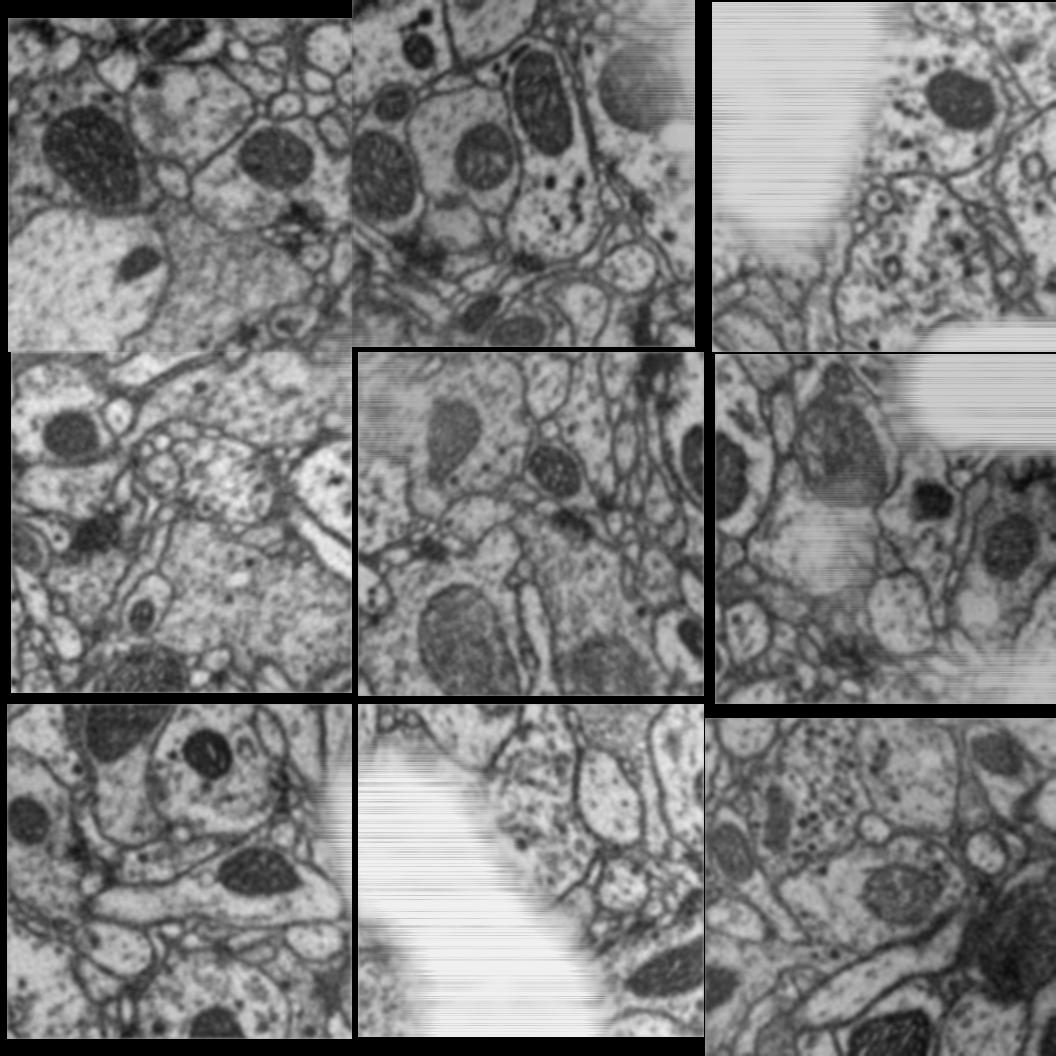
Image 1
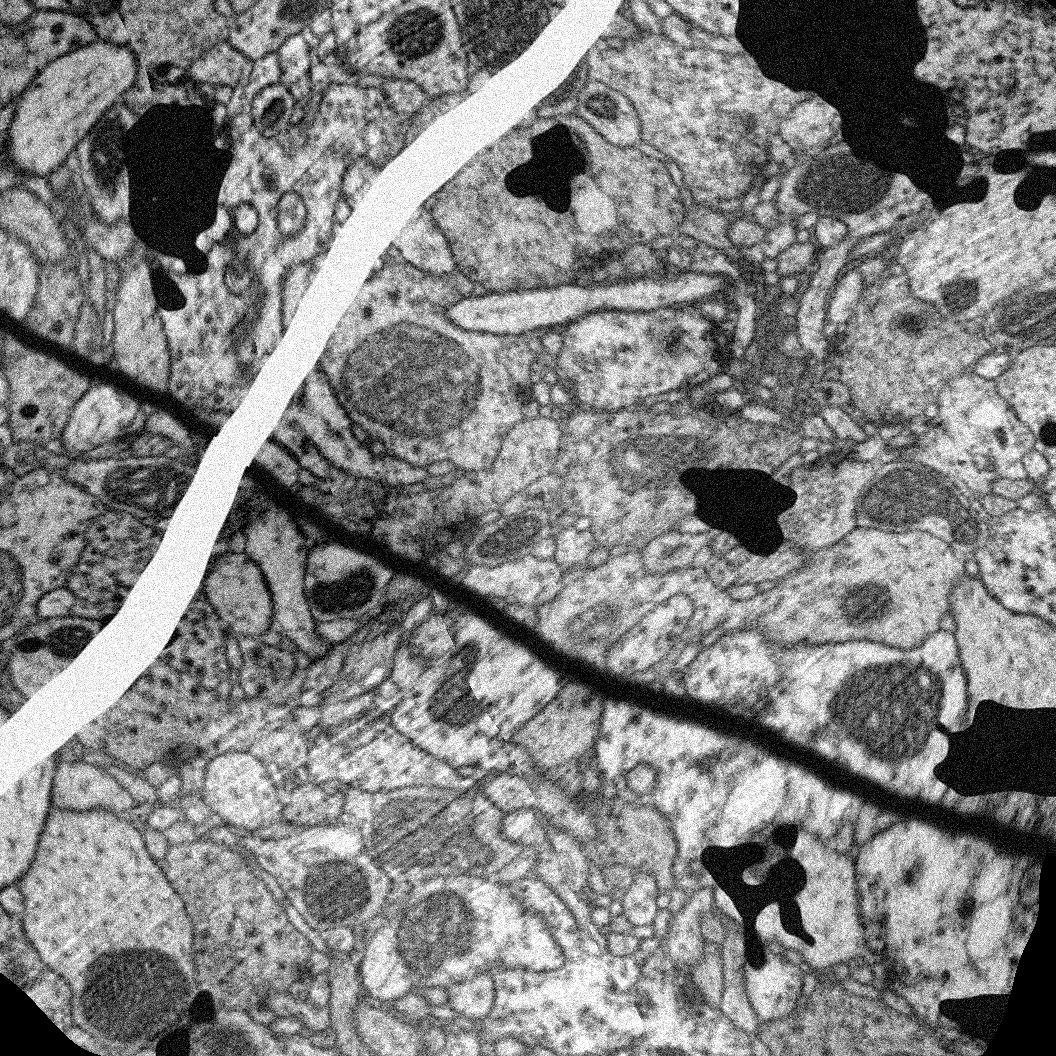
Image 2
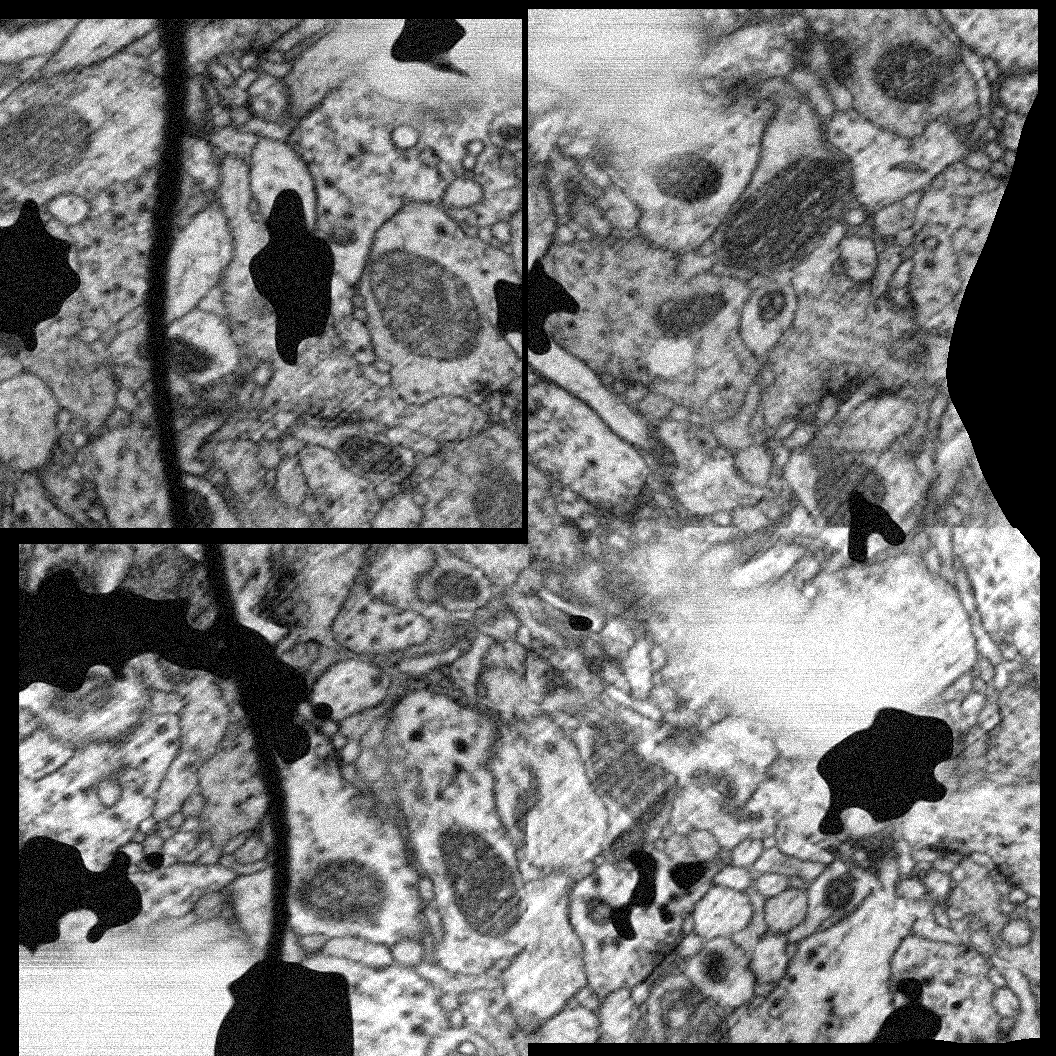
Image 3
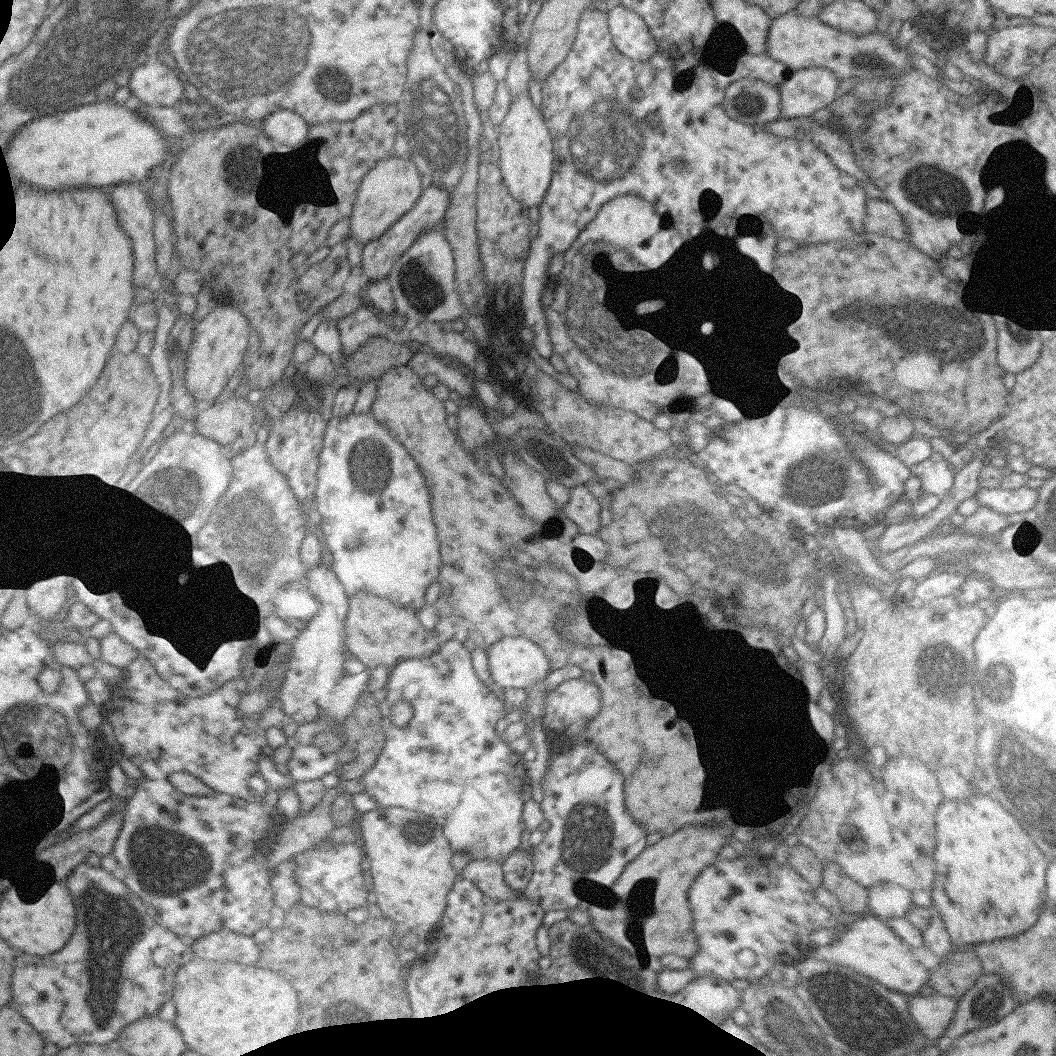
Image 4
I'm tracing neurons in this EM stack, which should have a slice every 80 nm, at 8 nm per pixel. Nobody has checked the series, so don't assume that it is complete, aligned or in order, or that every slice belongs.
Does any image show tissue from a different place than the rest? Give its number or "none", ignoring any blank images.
none

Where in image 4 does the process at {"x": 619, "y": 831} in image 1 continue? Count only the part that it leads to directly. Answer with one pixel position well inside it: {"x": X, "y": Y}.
{"x": 526, "y": 150}

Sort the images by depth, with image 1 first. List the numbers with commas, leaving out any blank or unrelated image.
1, 3, 2, 4

